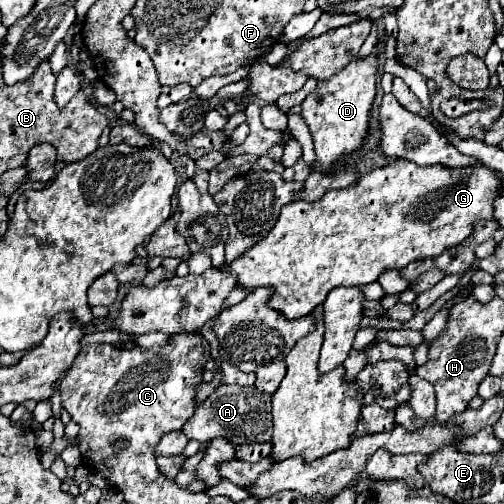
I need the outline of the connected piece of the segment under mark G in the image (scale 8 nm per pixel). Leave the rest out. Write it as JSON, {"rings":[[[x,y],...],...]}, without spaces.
{"rings":[[[395,159],[393,163],[359,177],[351,187],[327,191],[319,201],[287,203],[271,233],[245,251],[245,255],[229,263],[229,271],[251,291],[265,285],[275,287],[269,307],[281,311],[287,319],[297,319],[319,307],[335,287],[373,283],[385,269],[399,271],[413,261],[437,257],[445,249],[459,245],[473,233],[475,223],[493,217],[493,203],[499,197],[501,185],[503,177],[499,171],[481,163],[451,169],[441,167],[439,163],[421,167],[407,159]]]}

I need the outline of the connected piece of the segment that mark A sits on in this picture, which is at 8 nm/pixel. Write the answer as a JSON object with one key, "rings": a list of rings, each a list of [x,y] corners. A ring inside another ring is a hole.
{"rings":[[[219,385],[203,403],[195,405],[193,417],[181,427],[181,431],[195,441],[211,441],[215,437],[227,437],[233,443],[265,443],[271,439],[271,395],[257,391],[255,387]]]}

